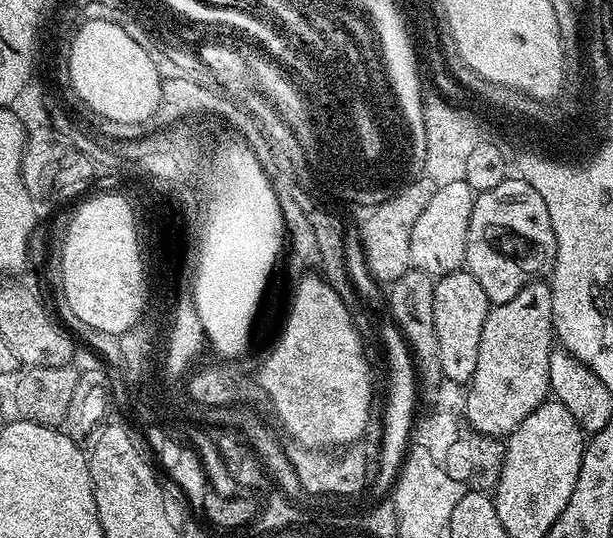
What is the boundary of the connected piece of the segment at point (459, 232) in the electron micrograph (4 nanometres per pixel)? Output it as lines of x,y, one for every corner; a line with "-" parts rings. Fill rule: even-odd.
466,181
447,183
435,188
428,207
424,207
416,227
412,227
410,264
435,279
459,272
466,263
468,247
468,223
472,215
476,194

